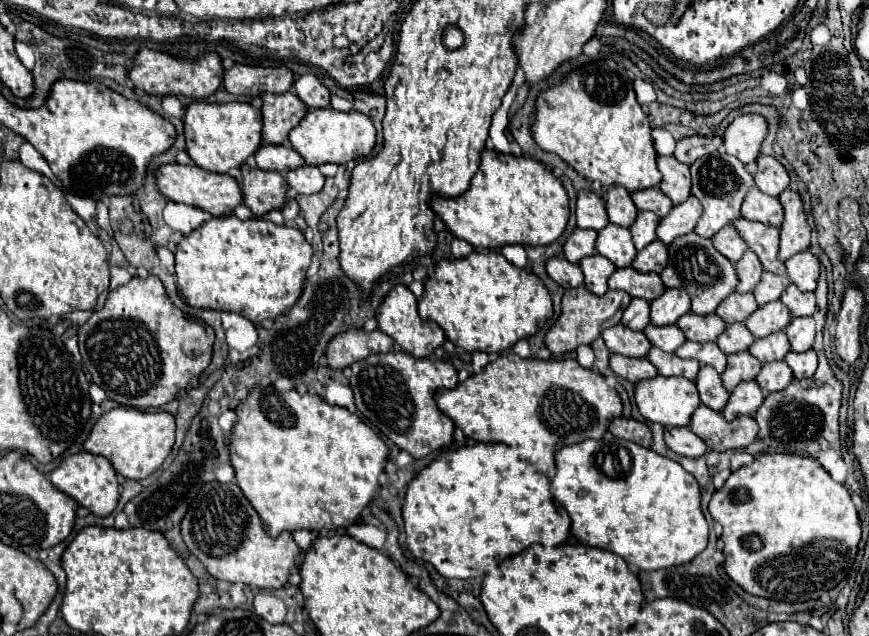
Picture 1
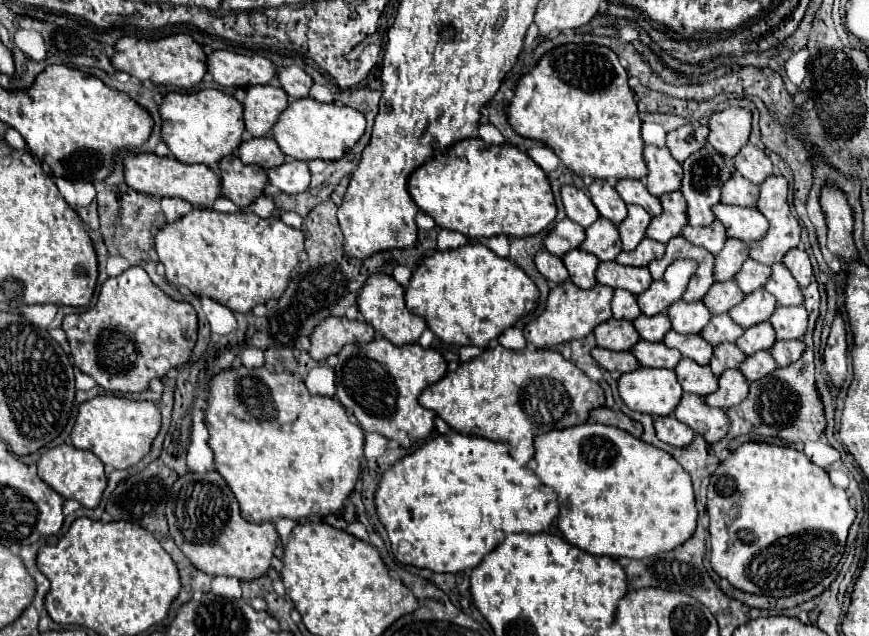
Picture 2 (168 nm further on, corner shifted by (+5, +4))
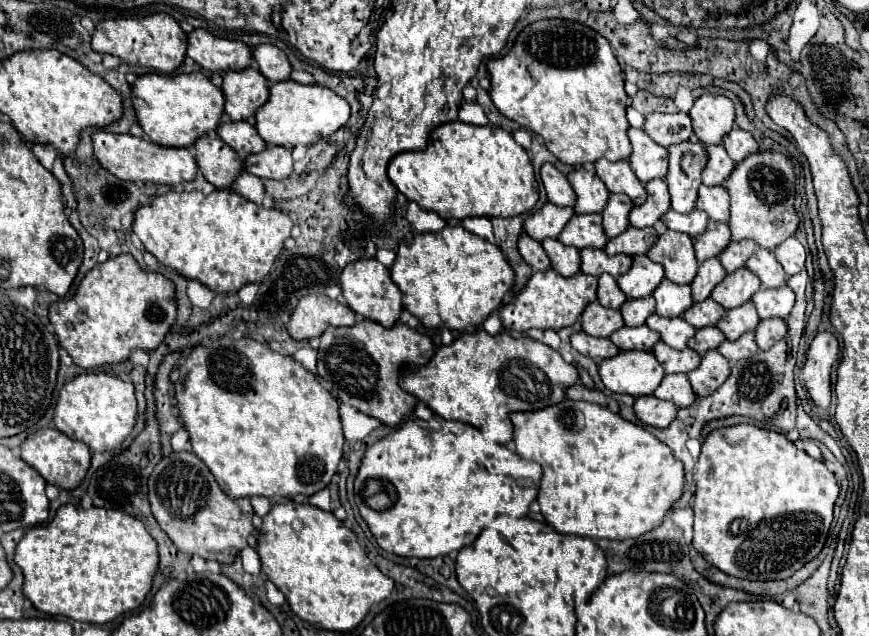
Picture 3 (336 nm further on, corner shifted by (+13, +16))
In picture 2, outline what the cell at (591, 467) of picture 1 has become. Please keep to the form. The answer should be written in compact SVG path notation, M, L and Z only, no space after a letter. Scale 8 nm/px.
M596 422L542 434L534 440L538 478L558 494L558 528L566 540L590 554L612 558L650 558L684 544L696 530L696 506L690 474L664 450L628 432Z

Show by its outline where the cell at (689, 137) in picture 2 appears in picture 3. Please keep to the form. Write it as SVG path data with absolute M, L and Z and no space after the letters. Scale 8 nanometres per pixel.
M654 112L654 114L646 116L644 132L656 144L668 148L672 144L680 144L680 142L688 140L688 136L692 134L692 120L684 112L676 112L676 114Z

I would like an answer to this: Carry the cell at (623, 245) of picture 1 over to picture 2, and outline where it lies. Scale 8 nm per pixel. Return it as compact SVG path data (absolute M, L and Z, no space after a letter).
M598 218L586 228L586 240L580 244L580 250L592 252L600 260L616 260L616 256L622 252L618 228L610 224L610 220Z

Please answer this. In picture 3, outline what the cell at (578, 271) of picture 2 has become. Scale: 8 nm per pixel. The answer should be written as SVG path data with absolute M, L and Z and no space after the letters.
M542 240L542 248L548 254L552 268L562 276L574 276L580 272L580 250L574 246L558 244L558 240Z

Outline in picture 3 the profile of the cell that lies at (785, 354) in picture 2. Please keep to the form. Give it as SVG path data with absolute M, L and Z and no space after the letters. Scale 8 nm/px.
M782 318L760 320L754 334L756 334L756 344L760 346L760 350L766 350L772 344L776 344L780 338L786 336L786 322Z

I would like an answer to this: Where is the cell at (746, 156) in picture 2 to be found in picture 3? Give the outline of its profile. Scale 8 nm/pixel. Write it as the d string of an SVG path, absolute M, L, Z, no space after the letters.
M734 126L722 140L722 146L724 150L728 152L728 156L734 160L734 162L740 162L744 160L748 154L754 154L758 152L758 142L752 138L750 132Z

